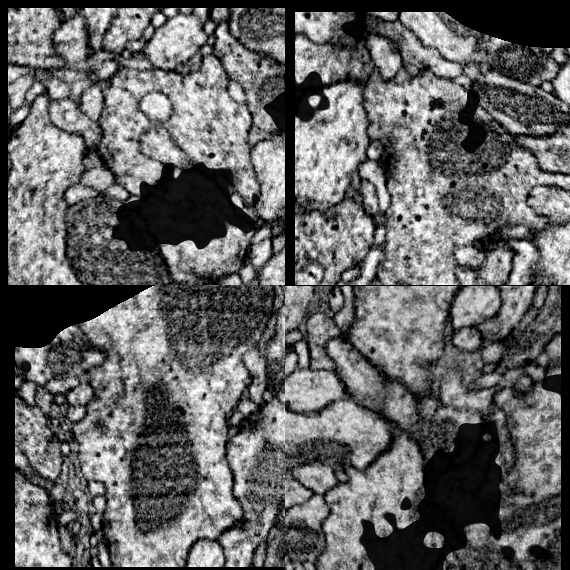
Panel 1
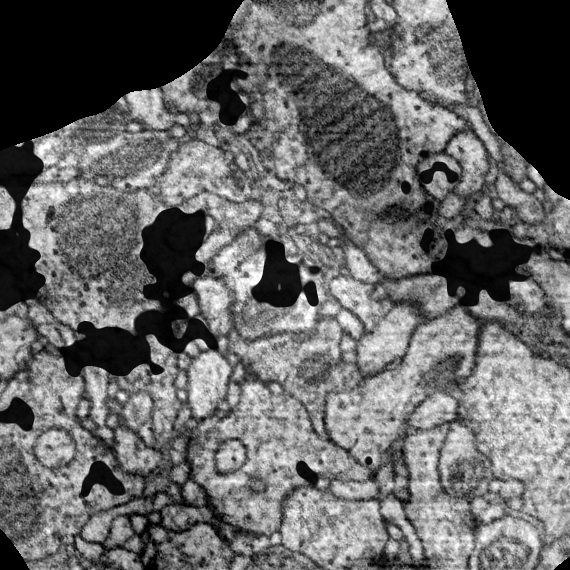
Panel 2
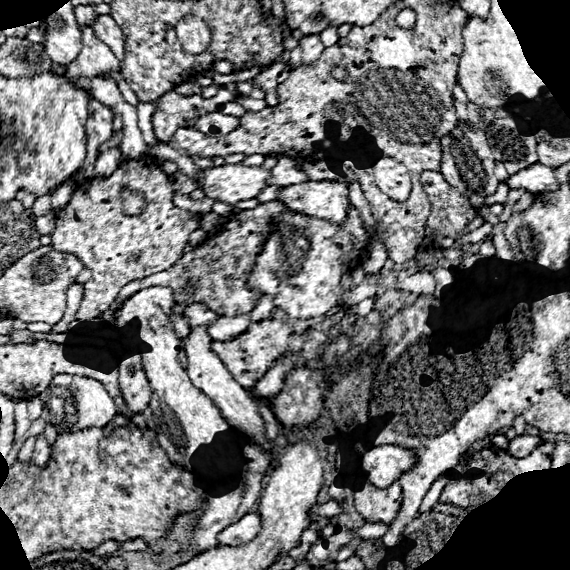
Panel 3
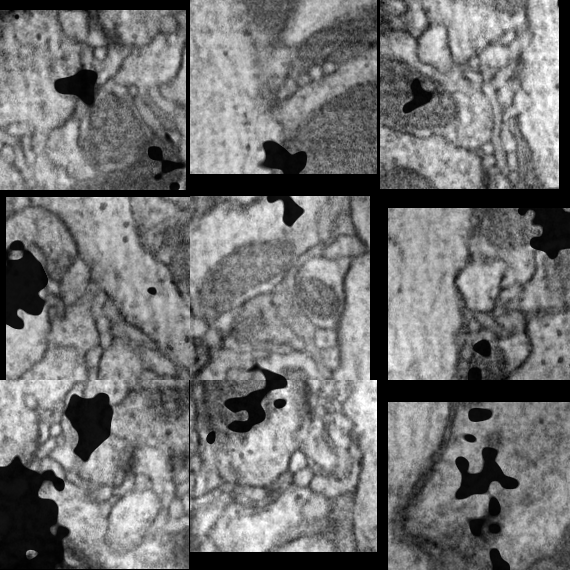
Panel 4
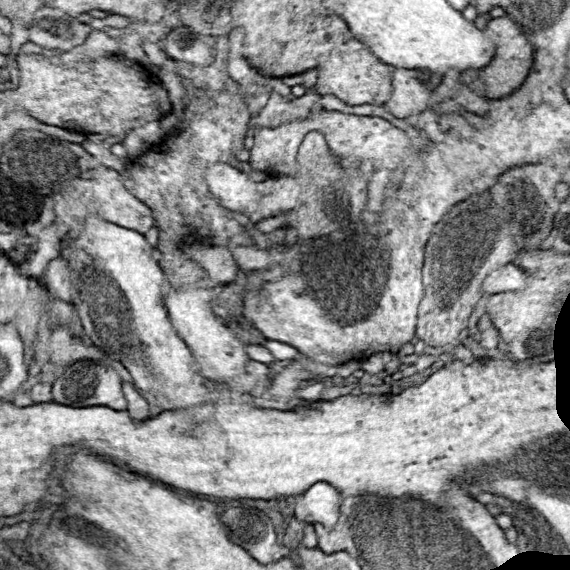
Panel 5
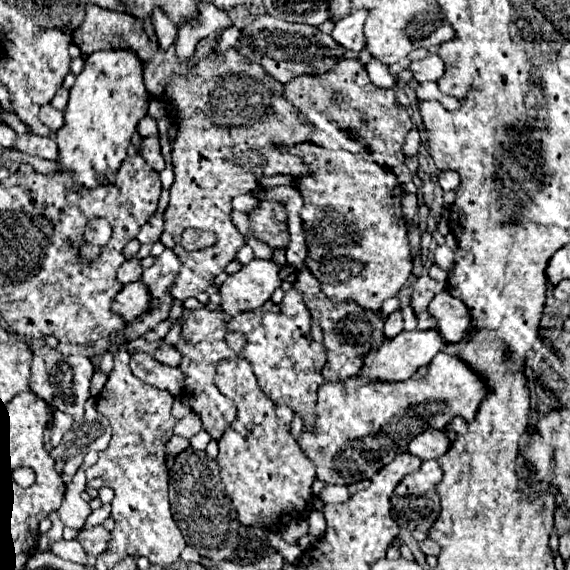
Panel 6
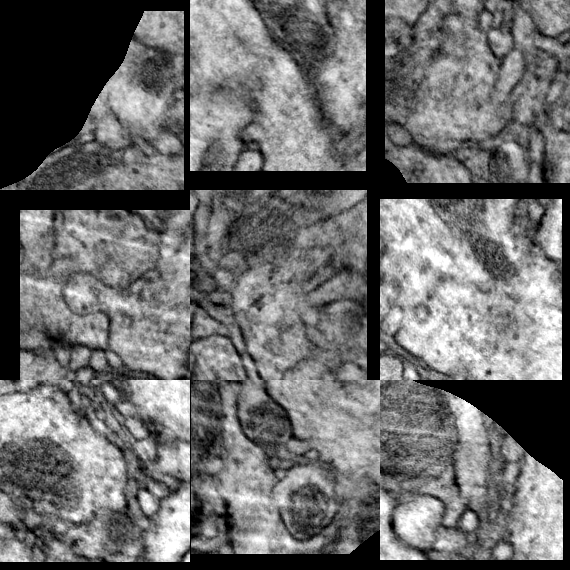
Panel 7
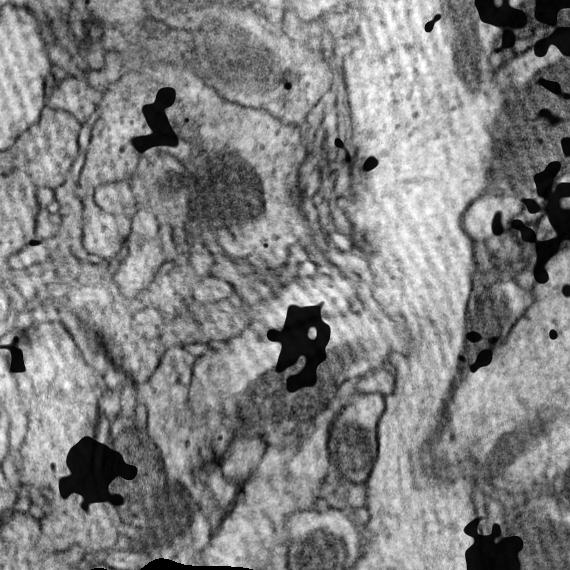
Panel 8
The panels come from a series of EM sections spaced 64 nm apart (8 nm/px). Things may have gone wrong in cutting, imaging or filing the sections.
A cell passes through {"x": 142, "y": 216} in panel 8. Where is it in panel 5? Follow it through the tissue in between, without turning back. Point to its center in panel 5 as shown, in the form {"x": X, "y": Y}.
{"x": 280, "y": 199}

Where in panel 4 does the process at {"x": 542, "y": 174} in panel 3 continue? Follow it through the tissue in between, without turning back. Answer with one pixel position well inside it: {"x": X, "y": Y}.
{"x": 432, "y": 48}

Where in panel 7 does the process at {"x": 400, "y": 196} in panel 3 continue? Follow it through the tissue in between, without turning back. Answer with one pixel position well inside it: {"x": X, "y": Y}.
{"x": 43, "y": 448}

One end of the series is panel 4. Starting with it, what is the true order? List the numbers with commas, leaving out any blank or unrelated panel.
4, 5, 8, 7, 6, 1, 2, 3

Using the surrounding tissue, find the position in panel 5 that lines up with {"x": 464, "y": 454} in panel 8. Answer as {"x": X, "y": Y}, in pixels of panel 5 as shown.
{"x": 92, "y": 496}

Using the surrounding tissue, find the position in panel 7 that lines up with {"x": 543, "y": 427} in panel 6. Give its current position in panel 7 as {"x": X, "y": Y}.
{"x": 331, "y": 79}

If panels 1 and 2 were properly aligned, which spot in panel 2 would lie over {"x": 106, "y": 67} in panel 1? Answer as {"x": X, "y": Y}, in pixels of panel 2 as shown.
{"x": 173, "y": 459}

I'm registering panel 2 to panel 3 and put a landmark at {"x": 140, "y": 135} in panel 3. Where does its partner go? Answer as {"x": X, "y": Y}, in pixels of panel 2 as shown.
{"x": 170, "y": 470}

